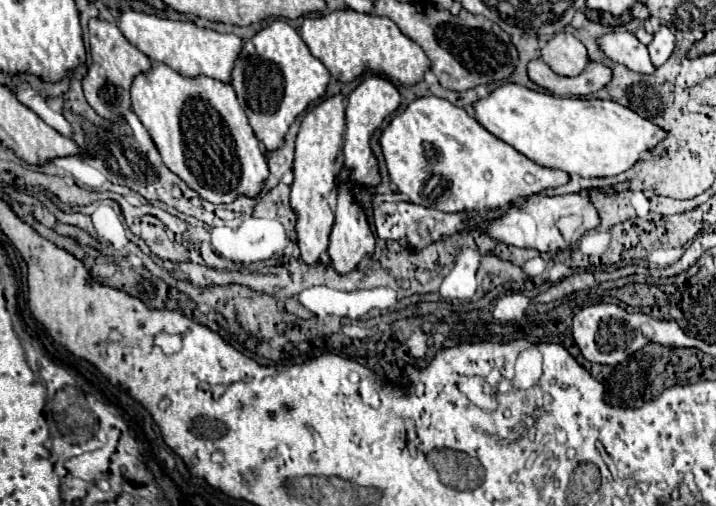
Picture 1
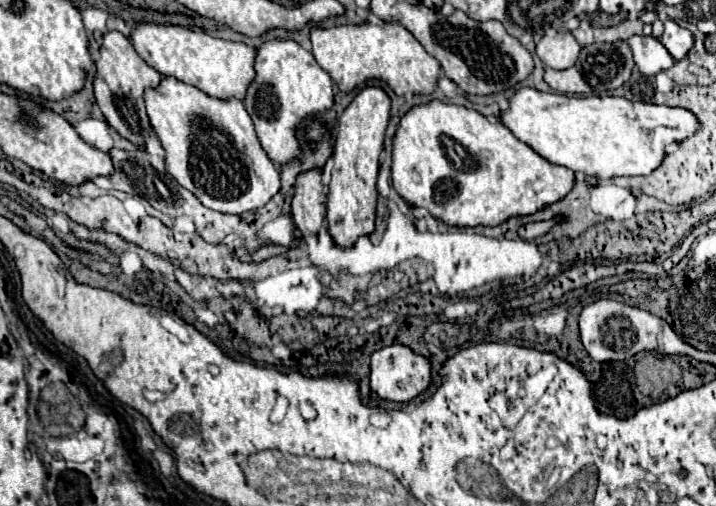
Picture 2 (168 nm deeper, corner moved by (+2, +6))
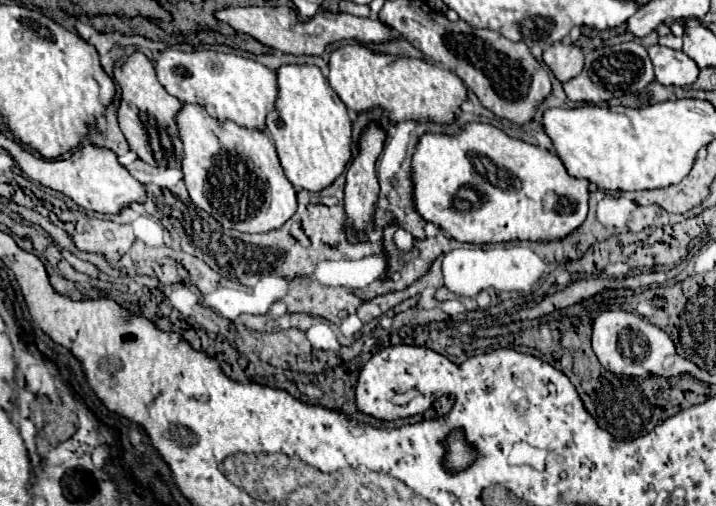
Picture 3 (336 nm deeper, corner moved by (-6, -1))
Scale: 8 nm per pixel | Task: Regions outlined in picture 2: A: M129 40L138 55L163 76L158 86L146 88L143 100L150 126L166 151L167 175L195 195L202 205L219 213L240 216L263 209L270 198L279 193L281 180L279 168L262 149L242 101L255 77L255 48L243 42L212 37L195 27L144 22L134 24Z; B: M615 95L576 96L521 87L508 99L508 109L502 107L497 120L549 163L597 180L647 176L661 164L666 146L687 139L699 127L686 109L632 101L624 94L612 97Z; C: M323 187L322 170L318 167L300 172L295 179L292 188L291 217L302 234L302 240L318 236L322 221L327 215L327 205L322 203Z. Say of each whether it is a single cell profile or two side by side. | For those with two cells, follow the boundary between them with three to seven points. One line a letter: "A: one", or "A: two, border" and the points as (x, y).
A: two, border (163, 76), (175, 76), (212, 96), (235, 97), (241, 100)
B: one
C: one

